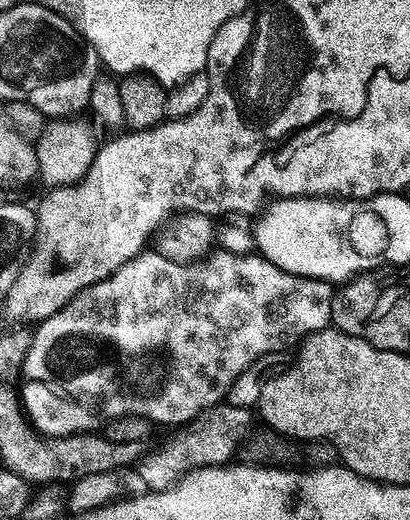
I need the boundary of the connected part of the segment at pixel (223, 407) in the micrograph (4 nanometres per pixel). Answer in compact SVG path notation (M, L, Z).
M227 402L216 404L207 412L196 417L178 438L150 453L139 463L138 471L142 474L149 492L165 492L172 487L180 477L195 468L218 468L227 465L232 456L241 451L252 428L253 413L242 406L234 406Z

